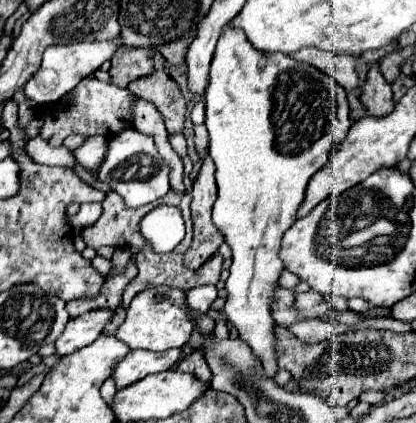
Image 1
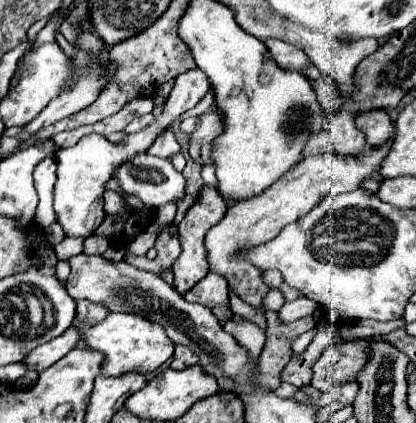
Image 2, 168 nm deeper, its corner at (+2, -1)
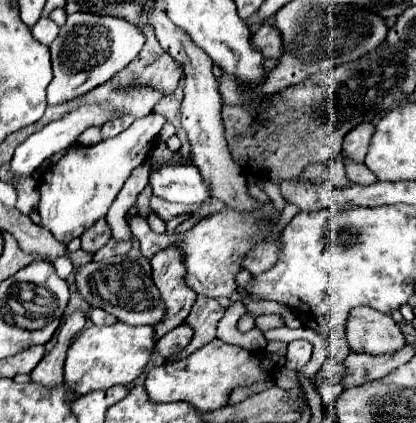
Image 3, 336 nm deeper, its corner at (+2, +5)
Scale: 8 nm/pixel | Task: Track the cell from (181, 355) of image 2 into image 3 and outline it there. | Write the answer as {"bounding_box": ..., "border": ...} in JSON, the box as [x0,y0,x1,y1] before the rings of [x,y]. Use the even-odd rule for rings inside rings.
{"bounding_box":[156,324,194,358],"border":[[[180,324],[178,328],[170,330],[166,336],[160,338],[160,342],[156,344],[156,350],[164,356],[164,358],[170,358],[174,352],[180,352],[182,348],[186,348],[192,340],[194,332],[188,324]]]}

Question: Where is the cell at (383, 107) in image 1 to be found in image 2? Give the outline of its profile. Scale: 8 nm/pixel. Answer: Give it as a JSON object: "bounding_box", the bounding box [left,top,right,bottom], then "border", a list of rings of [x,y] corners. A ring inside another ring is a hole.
{"bounding_box":[358,108,394,146],"border":[[[382,108],[358,114],[358,128],[366,134],[370,146],[382,146],[394,132],[394,124]]]}

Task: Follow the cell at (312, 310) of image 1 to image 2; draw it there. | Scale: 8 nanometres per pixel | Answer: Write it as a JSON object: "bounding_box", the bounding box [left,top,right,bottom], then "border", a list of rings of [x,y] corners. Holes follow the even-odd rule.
{"bounding_box":[258,310,316,388],"border":[[[268,310],[264,316],[268,320],[268,330],[264,350],[258,358],[258,380],[266,388],[278,388],[282,384],[282,370],[292,356],[292,342],[306,330],[314,328],[316,320],[306,316],[294,322],[282,322],[278,312],[272,310]]]}

